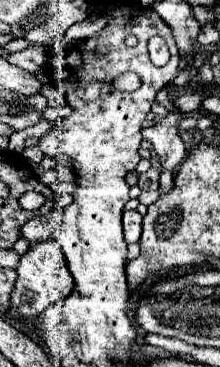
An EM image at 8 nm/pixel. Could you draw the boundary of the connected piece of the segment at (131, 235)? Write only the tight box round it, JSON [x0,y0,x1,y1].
[122,210,142,244]

